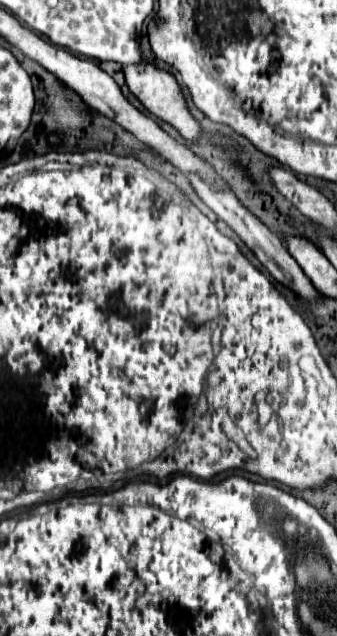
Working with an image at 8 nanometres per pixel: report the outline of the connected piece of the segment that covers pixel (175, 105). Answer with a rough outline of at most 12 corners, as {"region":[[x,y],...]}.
{"region":[[150,63],[124,67],[140,103],[184,139],[200,141],[176,79]]}

